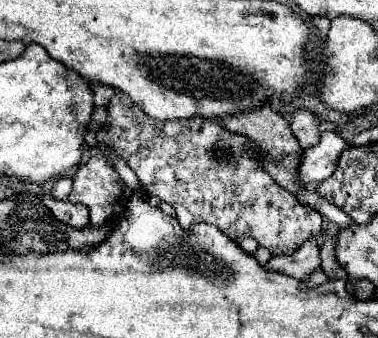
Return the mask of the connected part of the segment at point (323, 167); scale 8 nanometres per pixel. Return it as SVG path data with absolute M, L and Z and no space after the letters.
M323 132L319 144L303 148L299 162L299 180L301 182L327 180L335 172L337 160L347 146L349 144L341 140L335 132Z

